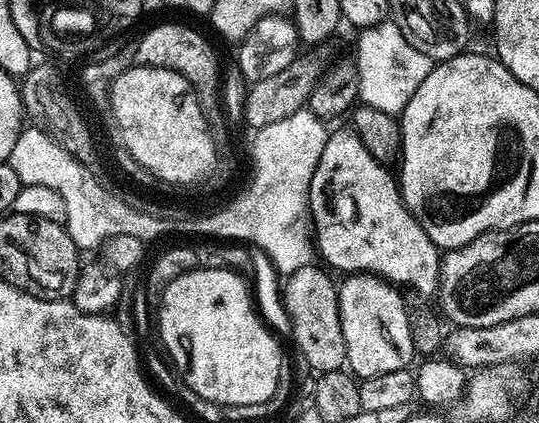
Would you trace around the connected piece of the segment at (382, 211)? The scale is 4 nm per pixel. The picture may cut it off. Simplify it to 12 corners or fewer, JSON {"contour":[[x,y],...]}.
{"contour":[[350,128],[309,187],[318,256],[434,294],[441,250]]}

